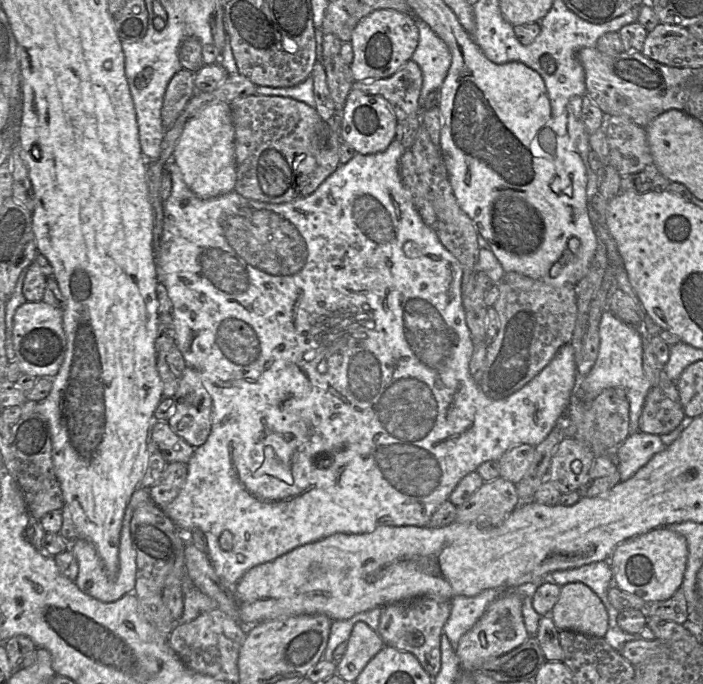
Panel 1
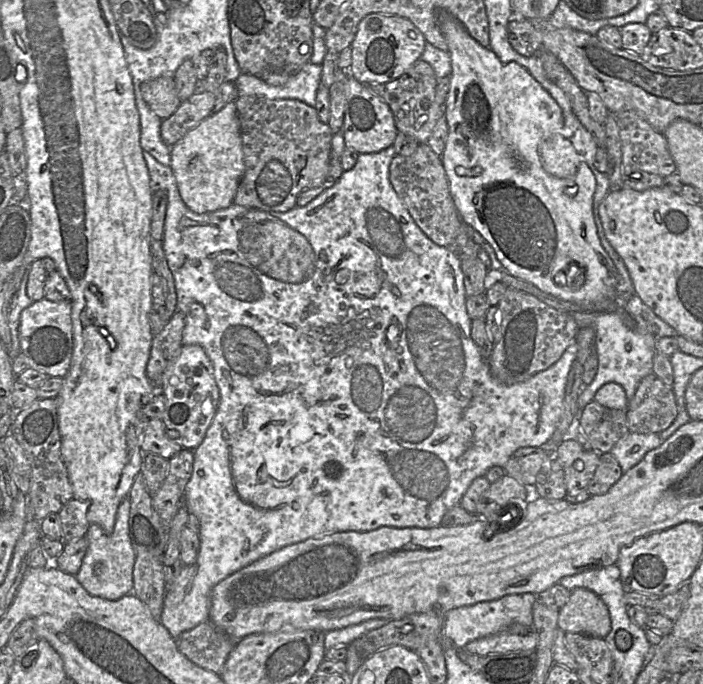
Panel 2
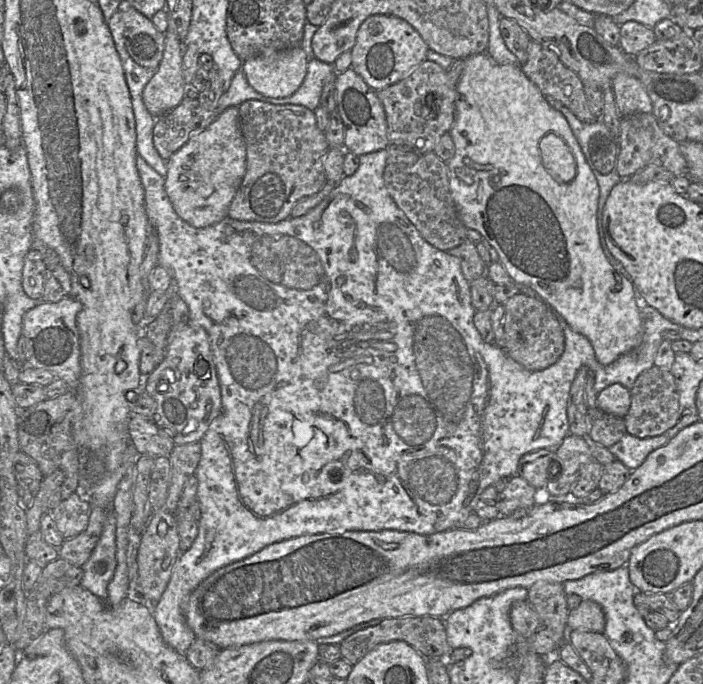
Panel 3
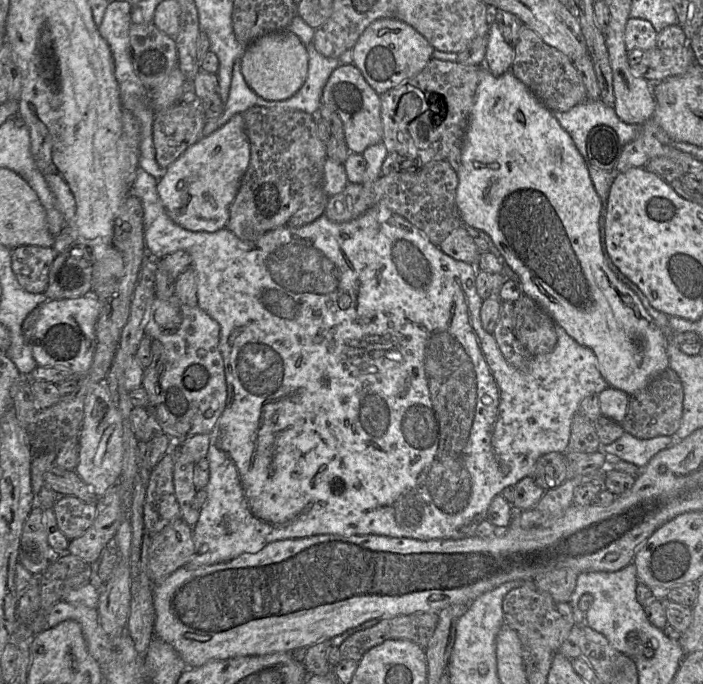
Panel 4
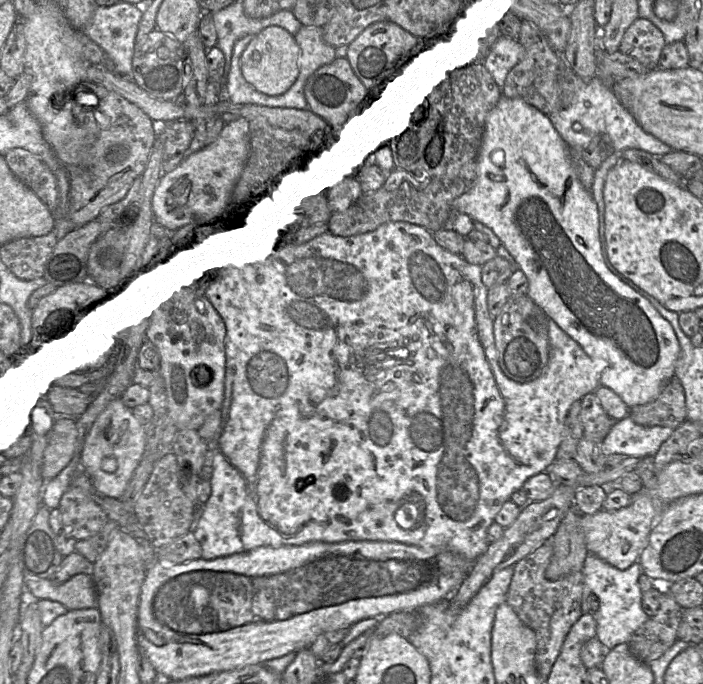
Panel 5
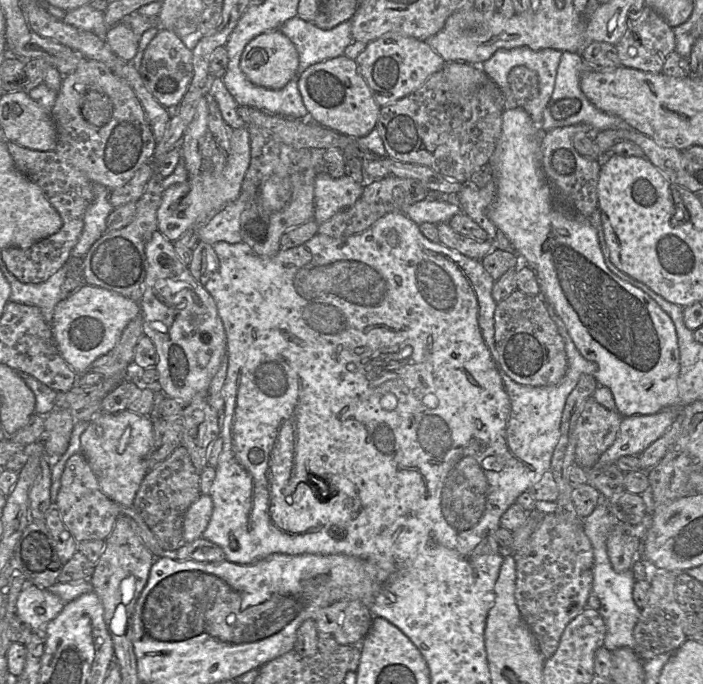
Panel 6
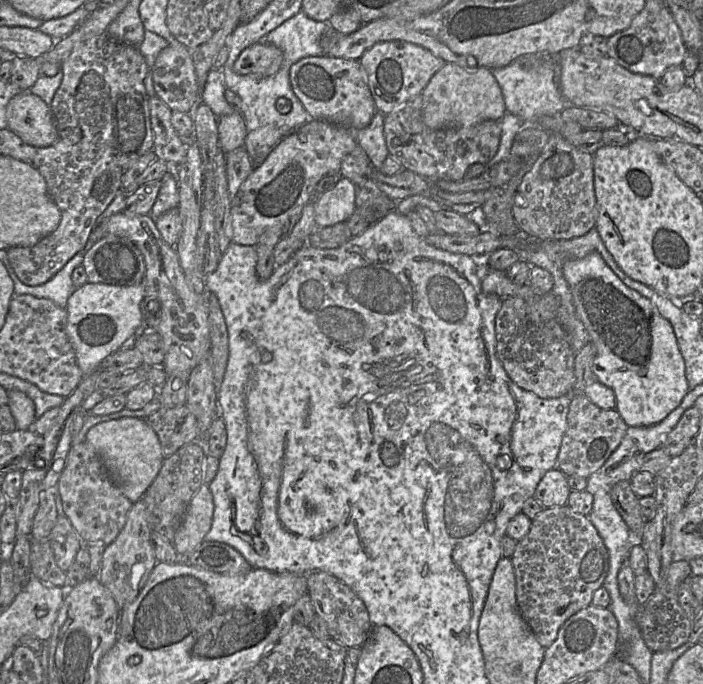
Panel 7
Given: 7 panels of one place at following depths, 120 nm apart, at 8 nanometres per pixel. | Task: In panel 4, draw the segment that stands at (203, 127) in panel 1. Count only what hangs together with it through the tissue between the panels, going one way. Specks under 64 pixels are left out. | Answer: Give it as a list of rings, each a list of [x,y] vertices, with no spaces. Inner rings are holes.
[[[235,114],[212,134],[201,137],[165,169],[157,192],[169,217],[193,232],[215,232],[225,228],[242,178],[250,162],[250,142],[242,114]]]

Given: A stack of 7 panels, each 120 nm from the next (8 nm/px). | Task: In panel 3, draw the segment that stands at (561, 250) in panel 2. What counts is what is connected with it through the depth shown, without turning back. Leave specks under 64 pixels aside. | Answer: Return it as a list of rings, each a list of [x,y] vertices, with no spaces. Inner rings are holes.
[[[487,52],[472,55],[465,59],[464,70],[457,83],[456,92],[455,118],[450,129],[455,145],[455,154],[447,162],[447,167],[449,171],[450,193],[460,221],[466,228],[479,232],[495,249],[498,254],[498,261],[504,266],[507,273],[517,284],[533,290],[574,331],[582,334],[590,341],[595,352],[595,357],[601,365],[609,365],[623,354],[638,347],[643,337],[643,324],[635,297],[635,287],[631,280],[614,269],[603,253],[597,232],[599,186],[563,114],[548,104],[545,96],[538,87],[523,73],[519,63],[500,65],[494,62]],[[548,133],[554,133],[563,138],[575,157],[576,176],[571,182],[563,183],[555,180],[542,163],[539,142]]]

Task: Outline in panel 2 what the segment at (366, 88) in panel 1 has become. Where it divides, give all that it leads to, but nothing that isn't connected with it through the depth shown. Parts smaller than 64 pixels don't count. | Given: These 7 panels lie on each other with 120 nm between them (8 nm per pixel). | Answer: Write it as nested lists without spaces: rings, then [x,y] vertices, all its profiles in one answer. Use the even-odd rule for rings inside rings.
[[[419,59],[391,82],[365,85],[389,106],[398,132],[414,137],[421,144],[427,142],[437,122],[445,117],[445,105],[441,105],[436,98],[438,80],[431,65]]]

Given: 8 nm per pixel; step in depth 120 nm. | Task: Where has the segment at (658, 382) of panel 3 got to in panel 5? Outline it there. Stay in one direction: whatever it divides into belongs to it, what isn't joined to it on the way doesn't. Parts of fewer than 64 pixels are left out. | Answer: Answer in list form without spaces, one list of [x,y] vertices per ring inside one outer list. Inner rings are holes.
[[[674,376],[655,400],[630,408],[628,416],[641,426],[676,429],[687,417],[685,393],[680,380]]]

